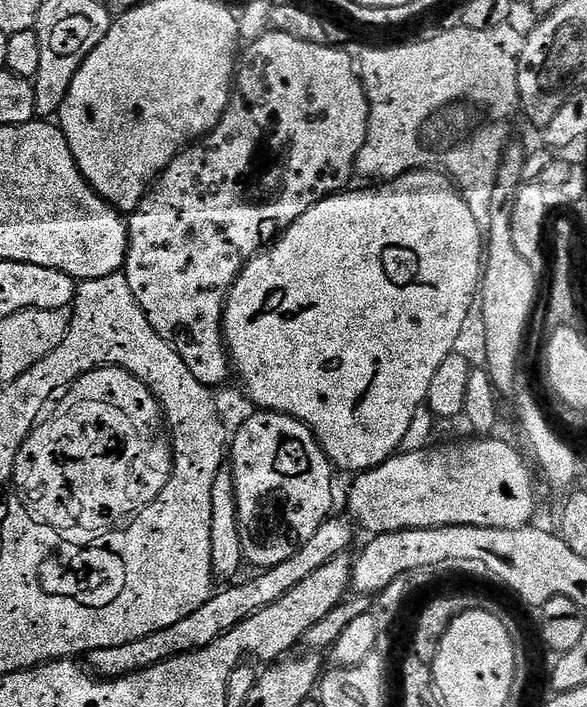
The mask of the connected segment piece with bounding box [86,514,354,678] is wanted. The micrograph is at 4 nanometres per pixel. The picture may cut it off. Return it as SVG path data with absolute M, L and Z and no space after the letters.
M339 514L333 515L325 520L324 525L318 530L318 534L314 534L314 538L310 538L310 542L306 542L294 555L286 558L286 562L278 562L278 566L257 571L252 574L256 576L250 577L249 580L241 579L239 582L225 587L223 589L225 592L217 591L205 604L198 606L198 610L194 610L194 614L186 614L186 618L182 618L182 622L174 622L174 626L170 626L166 630L154 630L154 634L146 634L146 638L138 638L134 642L126 642L122 646L106 646L87 653L87 667L93 673L104 678L129 676L155 664L166 662L175 656L210 646L218 637L225 636L231 628L236 628L258 610L262 610L266 606L278 602L278 598L290 594L290 590L294 590L294 586L298 586L298 582L310 578L310 574L314 574L314 570L318 570L318 566L326 566L326 562L330 562L330 558L345 555L349 551L348 547L352 544L352 528L354 529L354 524L351 519L343 520Z

